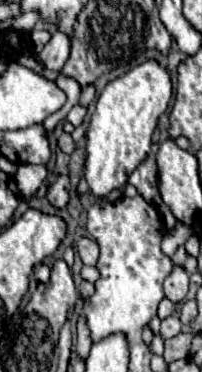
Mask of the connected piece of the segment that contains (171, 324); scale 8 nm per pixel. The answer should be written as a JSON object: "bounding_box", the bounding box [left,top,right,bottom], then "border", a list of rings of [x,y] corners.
{"bounding_box":[159,314,182,339],"border":[[[173,314],[161,321],[159,336],[162,339],[172,338],[182,330],[182,324],[177,314]]]}

